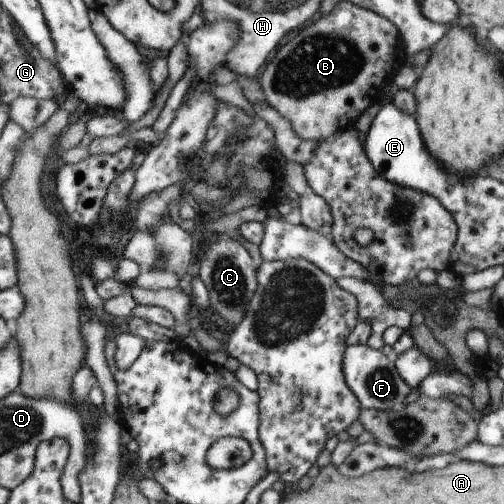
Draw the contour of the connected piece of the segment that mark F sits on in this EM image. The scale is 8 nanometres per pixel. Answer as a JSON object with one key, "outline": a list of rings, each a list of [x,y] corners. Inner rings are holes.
{"outline":[[[367,344],[347,345],[343,360],[344,380],[348,388],[356,395],[359,404],[375,411],[391,411],[403,404],[410,387],[396,371],[394,363],[390,362],[381,350],[372,349]]]}

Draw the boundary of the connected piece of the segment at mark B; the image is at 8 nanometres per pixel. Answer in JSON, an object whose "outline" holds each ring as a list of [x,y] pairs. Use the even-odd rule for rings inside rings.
{"outline":[[[349,1],[339,2],[329,14],[317,17],[315,22],[307,24],[297,38],[291,38],[287,44],[277,48],[269,64],[257,81],[263,98],[271,108],[289,120],[293,132],[301,140],[319,140],[335,132],[352,128],[355,119],[370,104],[379,103],[383,88],[393,79],[396,71],[408,62],[399,31],[383,16],[363,10]]]}

